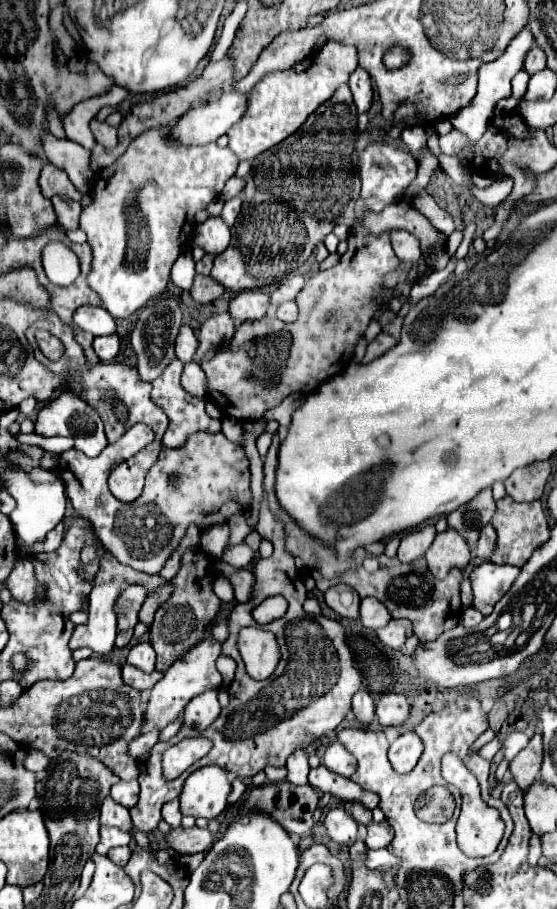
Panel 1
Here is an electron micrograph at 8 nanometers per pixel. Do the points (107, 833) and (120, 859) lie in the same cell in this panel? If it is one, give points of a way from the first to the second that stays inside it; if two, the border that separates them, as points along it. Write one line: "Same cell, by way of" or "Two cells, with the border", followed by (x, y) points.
Two cells, with the border (108, 856), (108, 852), (111, 849), (114, 849), (115, 847), (132, 845)

